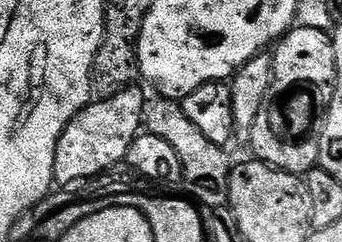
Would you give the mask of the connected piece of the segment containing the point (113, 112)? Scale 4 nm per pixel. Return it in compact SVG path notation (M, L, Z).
M133 85L108 93L112 95L97 98L72 118L54 153L54 180L59 186L61 183L68 187L79 179L92 179L103 171L111 172L113 167L127 160L130 145L141 134L144 122L146 98L138 88Z

